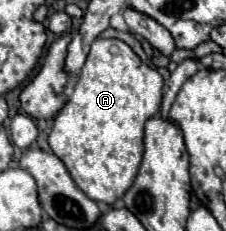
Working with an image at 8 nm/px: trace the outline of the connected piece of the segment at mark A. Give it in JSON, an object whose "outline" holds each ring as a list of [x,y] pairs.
{"outline":[[[95,39],[91,43],[91,53],[79,73],[69,101],[59,109],[53,129],[49,133],[51,151],[65,163],[75,185],[93,201],[105,201],[113,205],[131,187],[141,155],[143,155],[143,125],[149,117],[159,113],[163,97],[163,77],[157,69],[143,63],[133,49],[121,39]]]}

